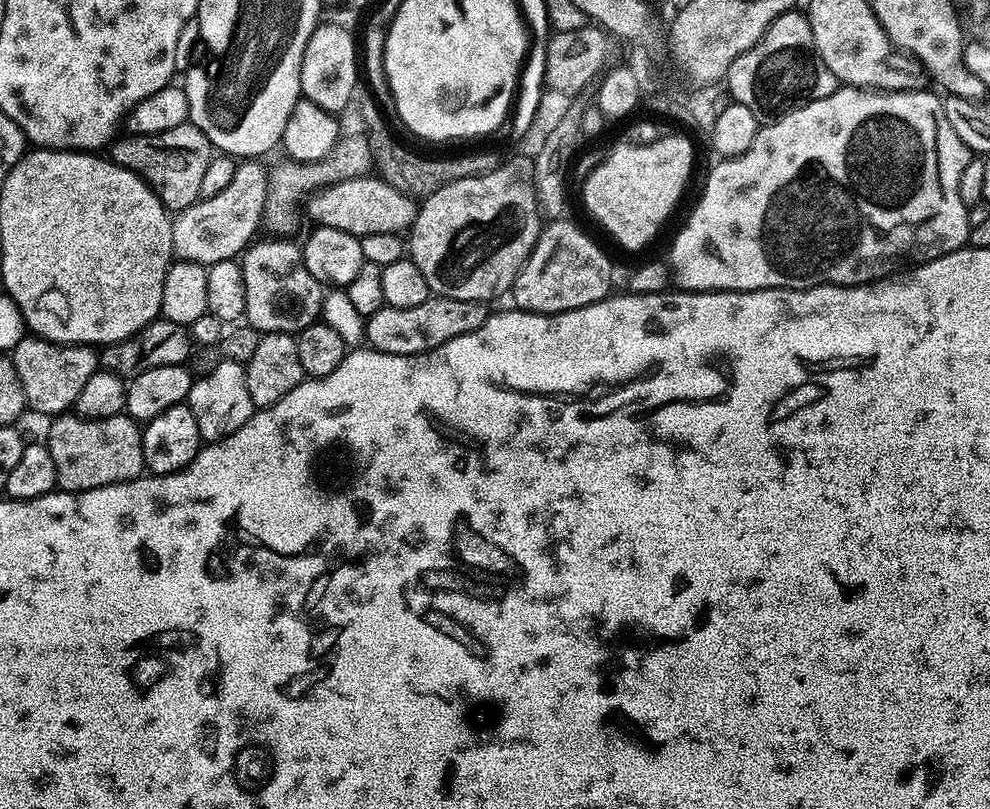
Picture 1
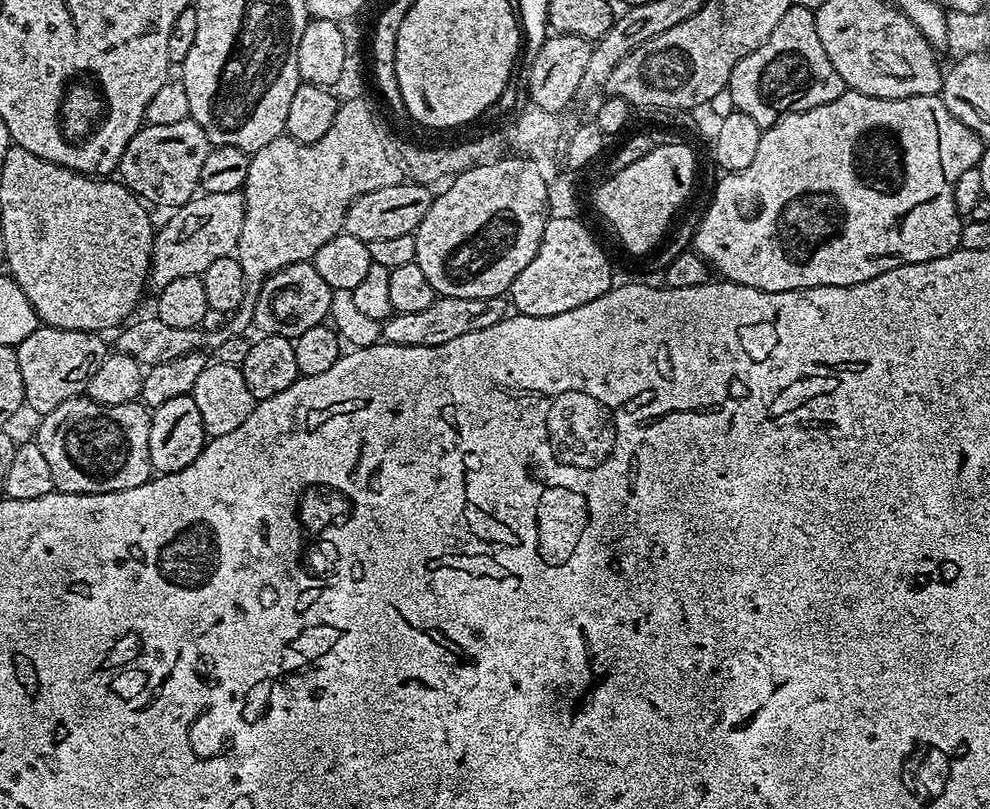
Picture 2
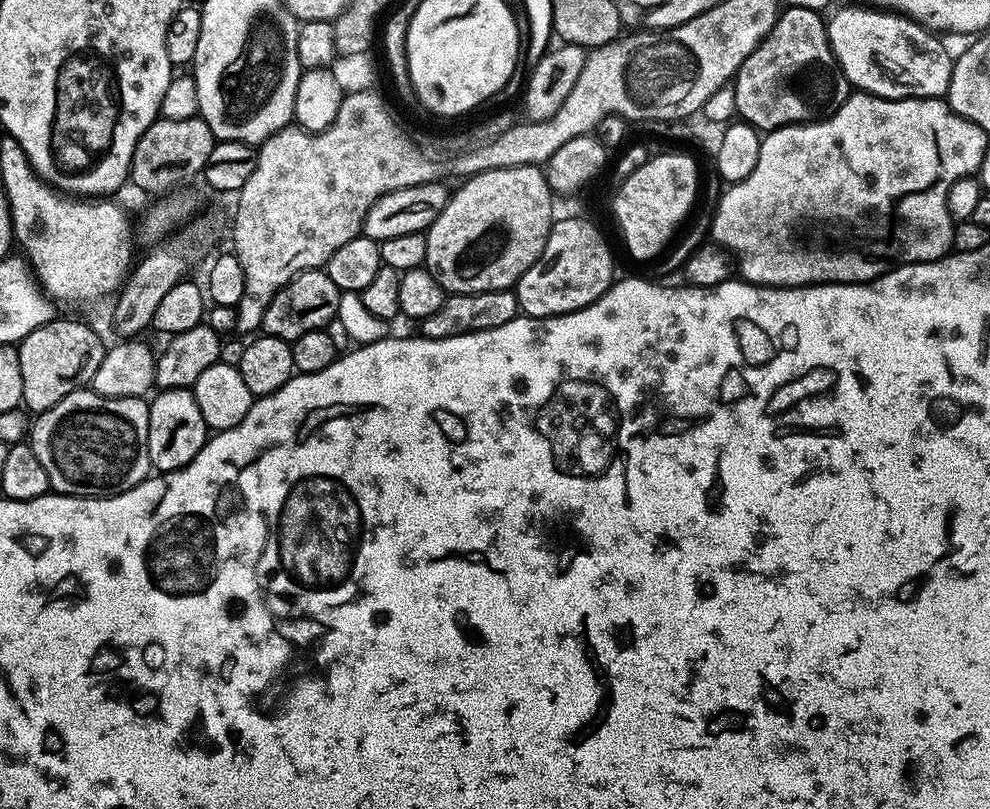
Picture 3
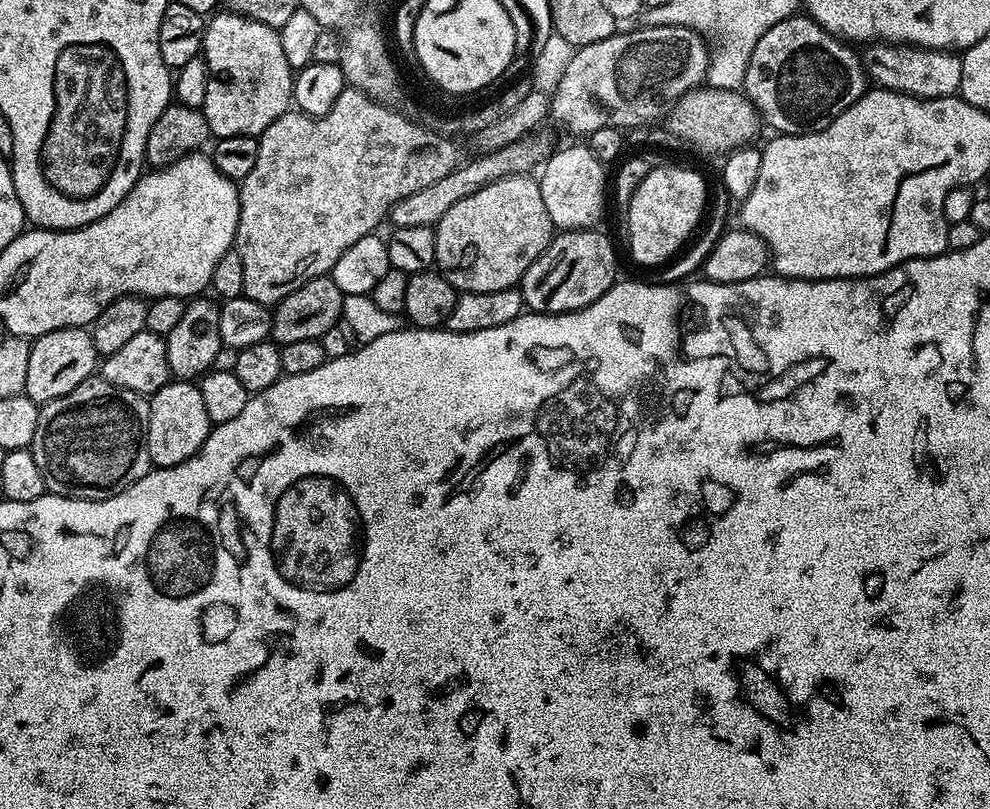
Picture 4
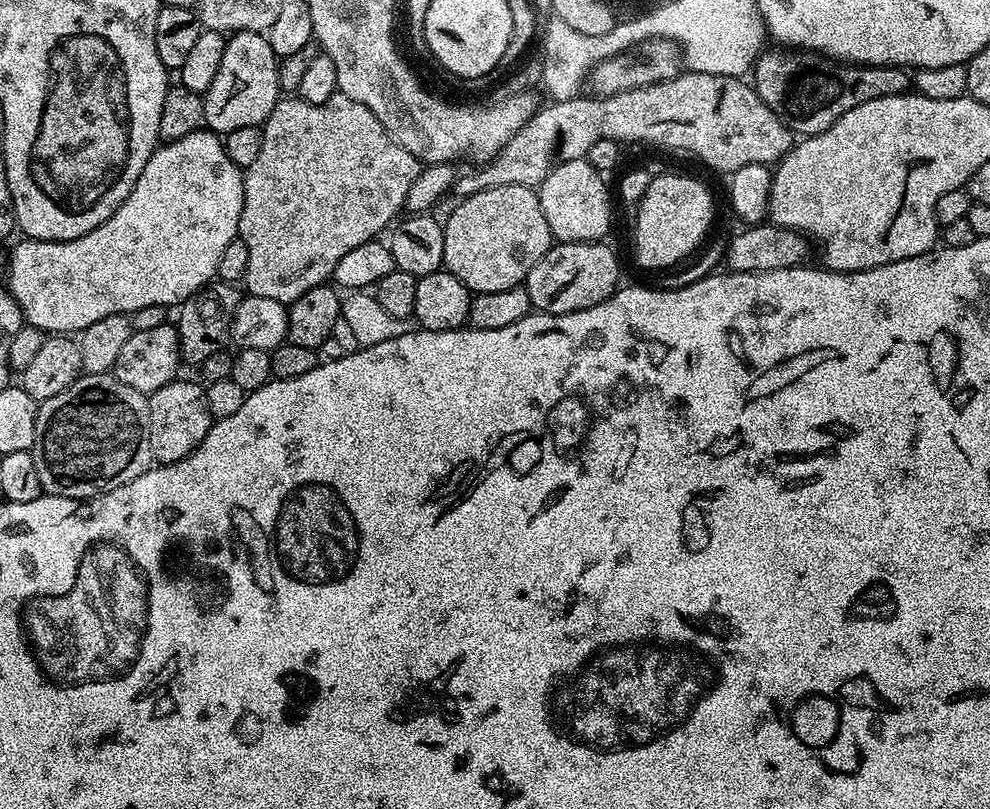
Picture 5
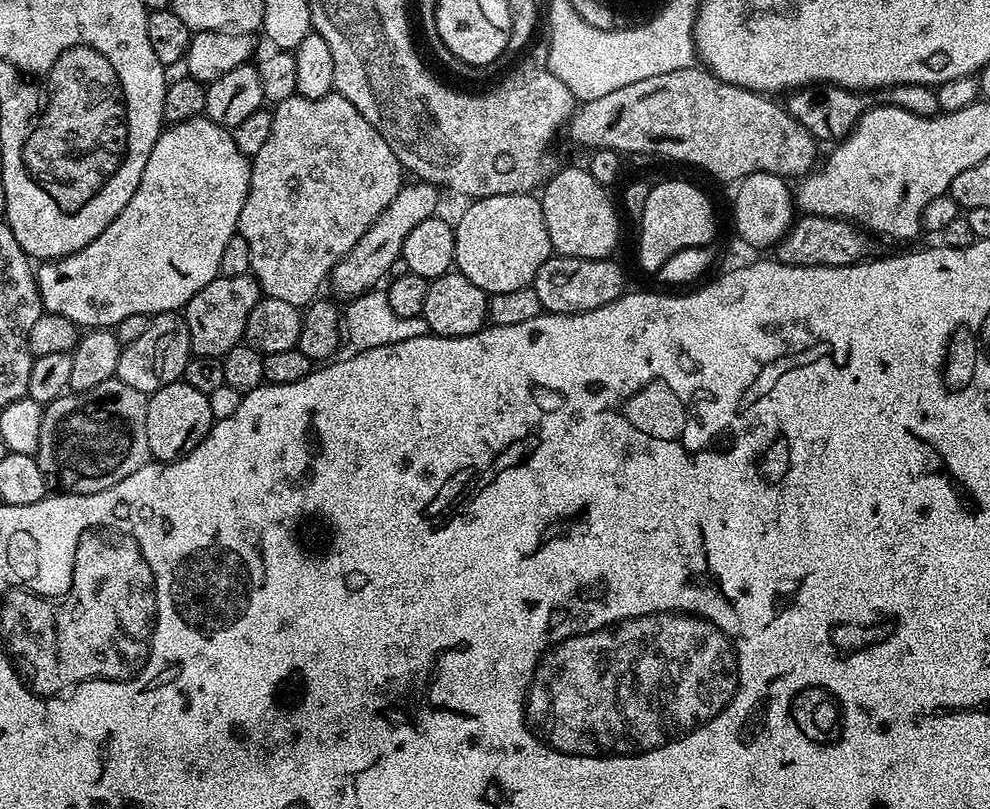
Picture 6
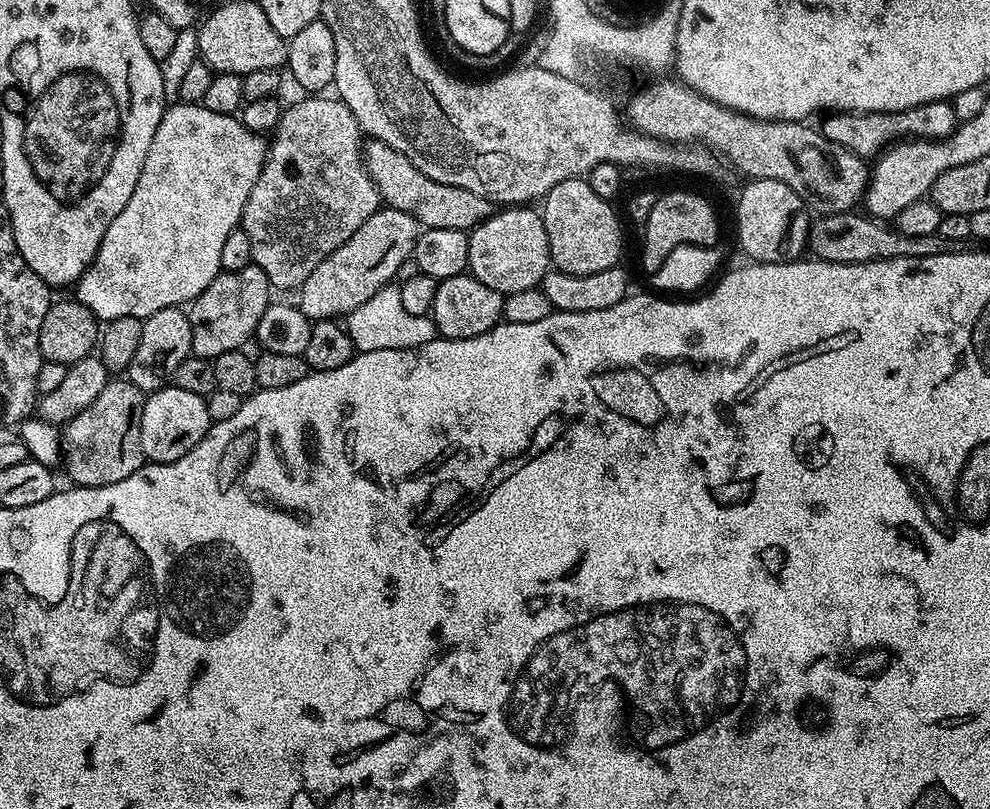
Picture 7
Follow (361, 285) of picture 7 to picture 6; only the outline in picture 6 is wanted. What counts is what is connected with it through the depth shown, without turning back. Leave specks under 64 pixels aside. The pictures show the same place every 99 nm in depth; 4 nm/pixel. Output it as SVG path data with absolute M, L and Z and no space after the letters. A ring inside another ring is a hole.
M408 182L401 185L393 201L382 210L382 214L375 219L362 238L336 264L330 275L330 286L332 284L333 290L344 296L343 298L351 298L375 289L379 285L376 283L380 279L383 281L393 271L391 268L398 264L406 236L416 226L418 223L414 222L414 182Z

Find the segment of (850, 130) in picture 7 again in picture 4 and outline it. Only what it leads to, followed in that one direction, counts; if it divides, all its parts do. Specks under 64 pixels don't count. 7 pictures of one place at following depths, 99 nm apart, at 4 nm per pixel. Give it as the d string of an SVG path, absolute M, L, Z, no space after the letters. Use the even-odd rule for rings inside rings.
M807 14L787 16L782 22L770 26L762 38L758 38L754 54L750 54L750 66L746 66L742 91L759 112L761 121L773 128L773 133L797 136L821 132L830 126L830 122L834 122L834 118L838 118L838 114L842 114L842 110L854 106L854 102L858 102L858 98L869 91L870 81L864 70L863 59L852 48L855 47L831 36Z

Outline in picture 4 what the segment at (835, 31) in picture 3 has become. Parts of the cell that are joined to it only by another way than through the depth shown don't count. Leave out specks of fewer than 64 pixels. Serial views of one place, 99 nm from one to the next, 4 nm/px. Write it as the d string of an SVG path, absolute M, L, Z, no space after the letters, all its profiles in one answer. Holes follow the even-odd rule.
M872 42L862 52L864 70L869 81L904 96L919 96L922 100L955 96L962 82L962 62L955 51L943 48L917 48L914 44Z

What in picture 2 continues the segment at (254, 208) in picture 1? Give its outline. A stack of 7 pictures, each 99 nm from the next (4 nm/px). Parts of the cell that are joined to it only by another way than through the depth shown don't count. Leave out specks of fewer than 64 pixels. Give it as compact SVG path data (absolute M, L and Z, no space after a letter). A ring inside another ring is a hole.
M243 191L230 194L210 194L205 192L197 195L189 204L184 204L171 213L172 216L164 225L159 225L156 241L152 244L152 268L148 272L148 284L159 290L170 286L177 278L203 277L206 266L223 256L235 253L236 243L242 234L244 221L244 193Z

